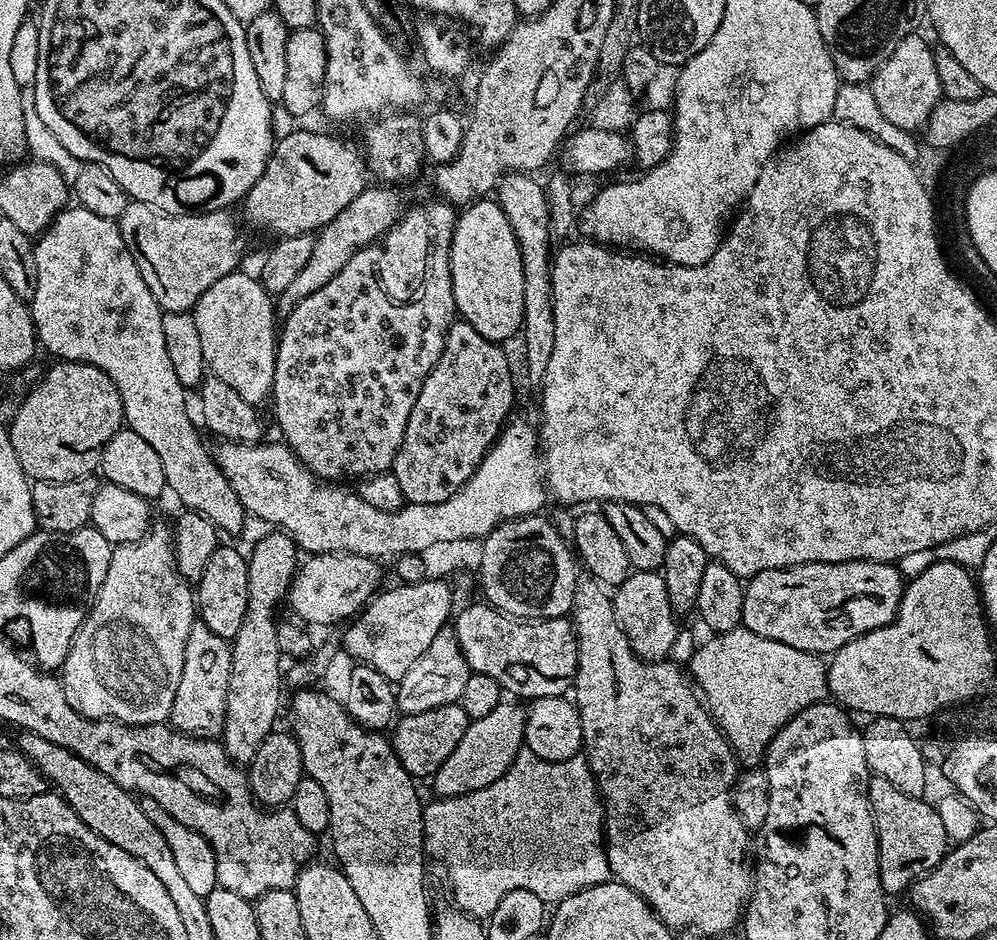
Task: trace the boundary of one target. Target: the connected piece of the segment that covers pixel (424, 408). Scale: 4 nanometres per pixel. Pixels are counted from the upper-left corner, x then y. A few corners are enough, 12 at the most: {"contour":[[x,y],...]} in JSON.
{"contour":[[453,323],[390,469],[449,500],[514,399],[497,341]]}

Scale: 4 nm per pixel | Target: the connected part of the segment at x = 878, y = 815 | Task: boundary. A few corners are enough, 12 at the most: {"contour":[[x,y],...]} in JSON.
{"contour":[[869,779],[880,885],[909,891],[950,851],[942,818]]}

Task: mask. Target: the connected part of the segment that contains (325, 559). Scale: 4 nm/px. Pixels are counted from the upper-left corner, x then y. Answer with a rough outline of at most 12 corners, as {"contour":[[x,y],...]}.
{"contour":[[321,551],[286,604],[305,625],[355,617],[381,587],[373,557]]}

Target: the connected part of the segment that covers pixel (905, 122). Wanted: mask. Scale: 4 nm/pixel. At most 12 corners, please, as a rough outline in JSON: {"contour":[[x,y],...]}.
{"contour":[[909,34],[871,81],[884,116],[923,129],[942,99],[931,43]]}

